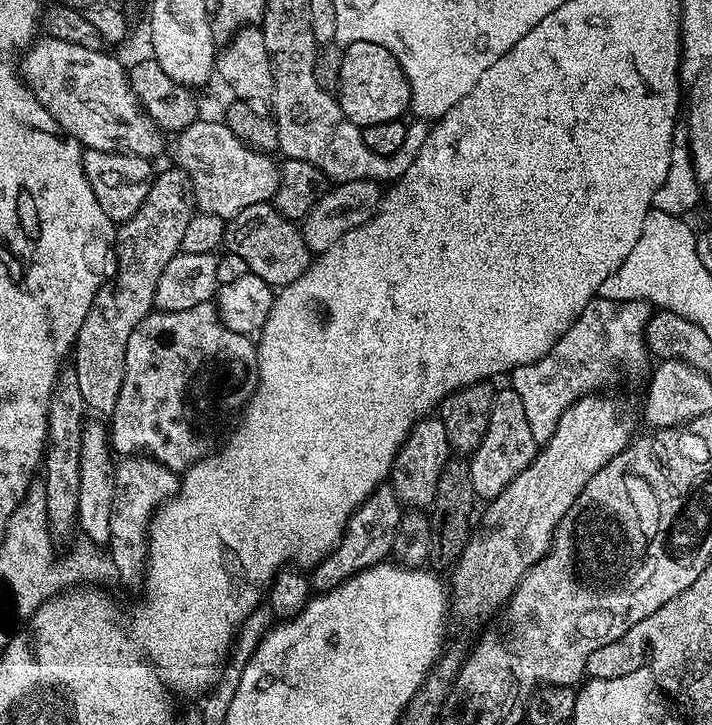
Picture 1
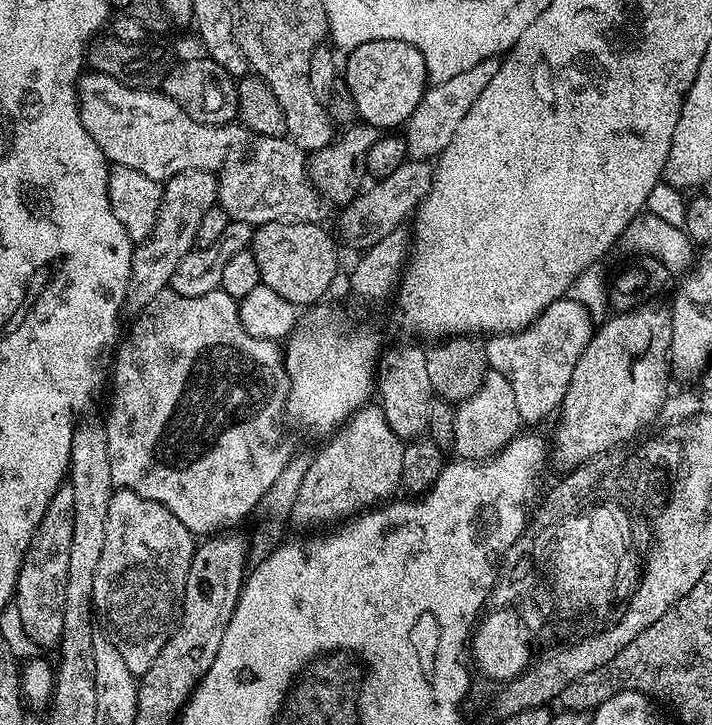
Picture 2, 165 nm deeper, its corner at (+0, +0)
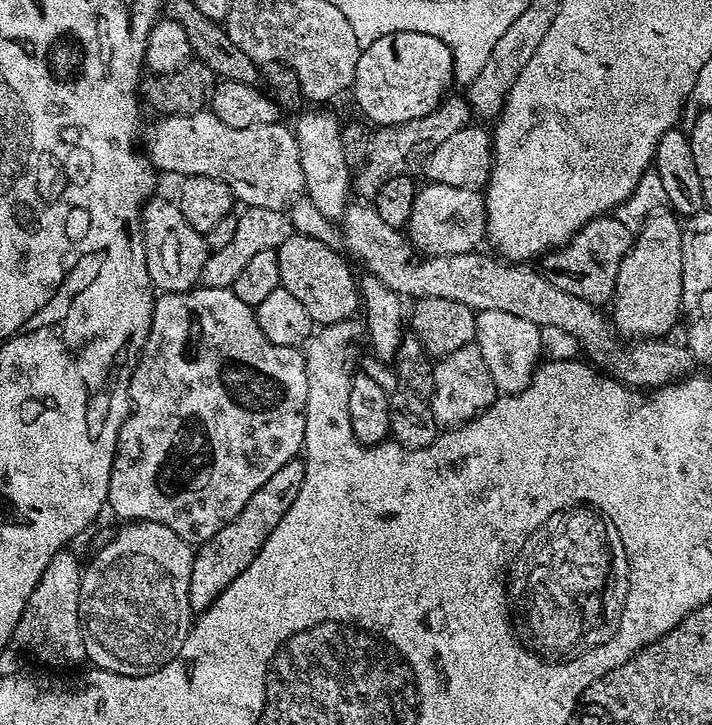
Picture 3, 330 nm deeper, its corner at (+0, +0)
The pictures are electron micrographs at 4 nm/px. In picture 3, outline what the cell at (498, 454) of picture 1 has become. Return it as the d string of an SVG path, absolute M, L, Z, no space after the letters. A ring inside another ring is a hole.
M475 342L458 346L458 350L439 357L432 365L432 372L434 388L430 403L434 422L441 429L456 428L473 420L498 399L494 378L490 378L490 370L486 370L486 358L482 358L482 350Z

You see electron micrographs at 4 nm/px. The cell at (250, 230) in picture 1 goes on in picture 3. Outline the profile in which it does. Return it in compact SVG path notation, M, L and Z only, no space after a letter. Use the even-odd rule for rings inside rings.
M293 234L276 249L280 287L290 290L290 294L302 302L306 314L310 314L312 323L316 326L353 319L361 303L358 280L355 275L352 277L352 272L348 269L349 261L332 247L331 243L318 238Z

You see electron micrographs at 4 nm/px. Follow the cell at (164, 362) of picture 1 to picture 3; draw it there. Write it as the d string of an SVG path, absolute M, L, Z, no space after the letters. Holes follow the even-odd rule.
M197 286L188 292L166 292L155 297L156 305L152 311L150 334L146 338L144 348L136 360L136 369L132 372L128 387L130 411L118 434L114 466L110 470L110 490L107 507L112 508L120 522L145 520L158 522L162 526L170 526L174 534L193 546L205 544L226 522L234 522L242 511L242 506L270 482L270 477L282 470L286 462L297 459L304 447L306 434L306 366L304 353L299 347L274 346L266 334L262 334L262 326L258 326L256 310L246 306L246 302L238 299L231 288L206 288Z

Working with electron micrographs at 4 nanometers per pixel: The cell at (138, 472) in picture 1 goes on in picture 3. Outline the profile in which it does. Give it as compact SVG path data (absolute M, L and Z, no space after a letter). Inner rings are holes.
M134 520L120 526L120 529L113 534L112 541L105 548L97 550L96 557L83 569L80 598L80 626L82 638L85 640L85 654L95 667L107 672L117 672L123 676L146 677L162 666L166 666L166 662L170 662L176 657L178 650L182 650L182 642L186 642L188 631L192 629L194 623L194 613L190 606L190 570L193 555L193 545L183 540L178 534L174 534L174 530L170 530L170 526L162 526L158 522L146 522L145 520Z

